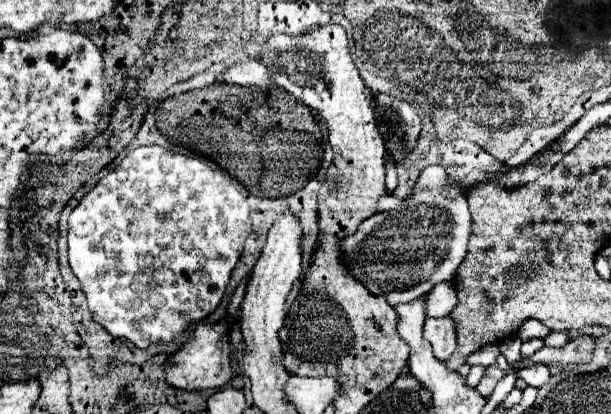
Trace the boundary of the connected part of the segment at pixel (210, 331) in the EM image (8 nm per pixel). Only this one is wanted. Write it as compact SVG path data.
M198 323L194 335L180 345L180 349L166 359L164 373L166 383L174 389L186 389L186 391L202 391L202 389L216 389L226 385L232 379L232 367L230 367L230 329L224 323Z

